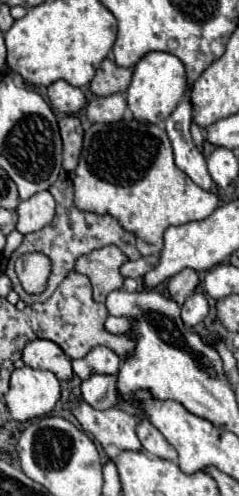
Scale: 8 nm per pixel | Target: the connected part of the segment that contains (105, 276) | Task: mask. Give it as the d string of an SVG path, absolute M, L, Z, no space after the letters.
M107 245L97 251L91 251L89 255L81 255L75 263L75 271L81 275L87 275L93 285L93 299L97 303L105 303L105 297L121 289L123 277L119 273L119 267L127 261L127 257L121 253L119 247Z

